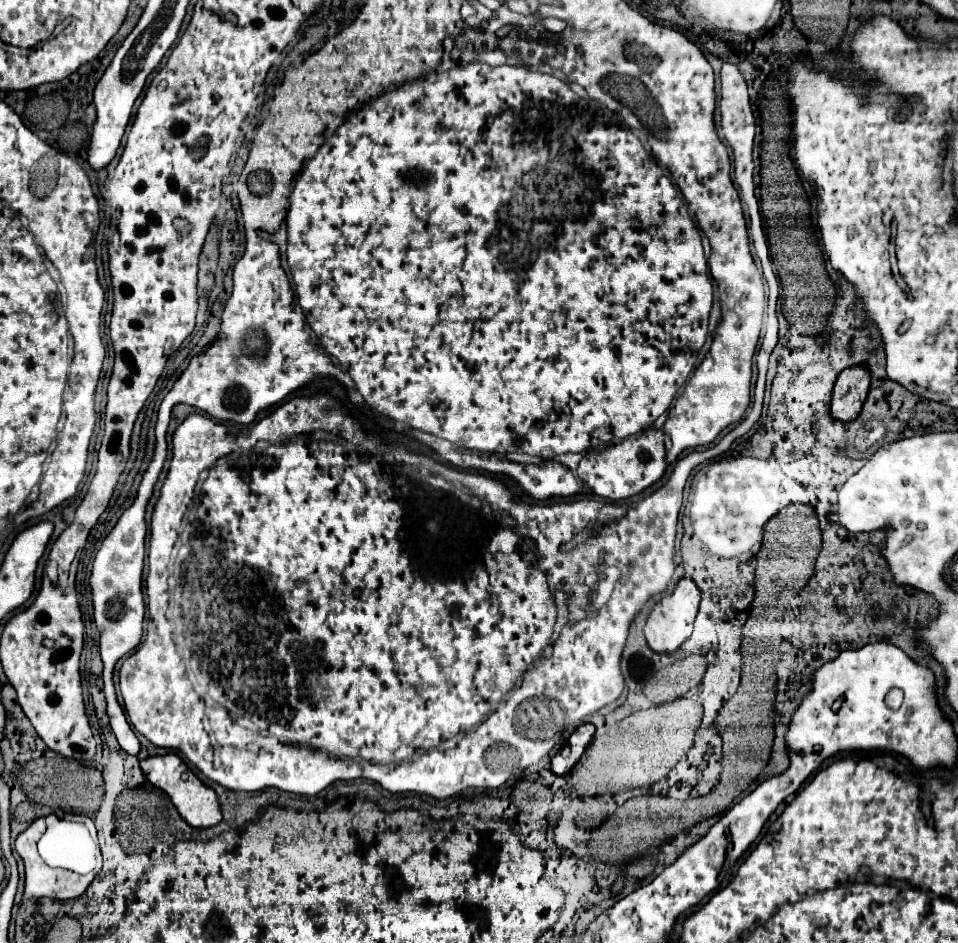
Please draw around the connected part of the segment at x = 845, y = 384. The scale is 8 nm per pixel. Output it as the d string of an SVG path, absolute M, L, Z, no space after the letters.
M856 366L842 370L834 384L830 414L844 424L856 420L866 400L868 388L870 388L870 374L866 372L866 368Z

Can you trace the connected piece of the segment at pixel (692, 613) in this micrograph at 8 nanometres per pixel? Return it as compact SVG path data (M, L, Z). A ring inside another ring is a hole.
M680 578L676 588L674 588L674 592L662 596L654 604L654 608L652 608L652 612L650 612L648 620L646 620L644 634L646 634L648 646L654 652L660 652L660 654L676 650L692 634L692 626L694 626L694 618L696 618L696 612L698 612L698 604L700 604L700 590L698 590L696 582L690 580L690 578Z

